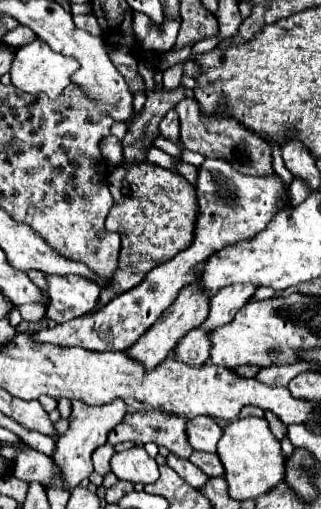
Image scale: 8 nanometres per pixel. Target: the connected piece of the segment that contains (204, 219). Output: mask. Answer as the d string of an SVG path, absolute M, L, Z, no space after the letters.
M205 158L205 162L197 168L197 226L193 244L177 254L167 264L153 268L145 280L129 292L119 294L97 310L95 314L73 318L73 322L57 324L55 328L45 328L35 334L37 342L53 342L57 346L81 346L85 350L105 352L105 350L121 350L131 348L143 332L147 332L153 322L161 316L165 308L173 304L179 290L193 282L193 274L201 270L201 264L217 250L227 244L249 240L259 234L273 214L289 208L289 188L285 186L279 174L271 174L269 178L251 178L249 174L241 174L231 162L223 158Z

